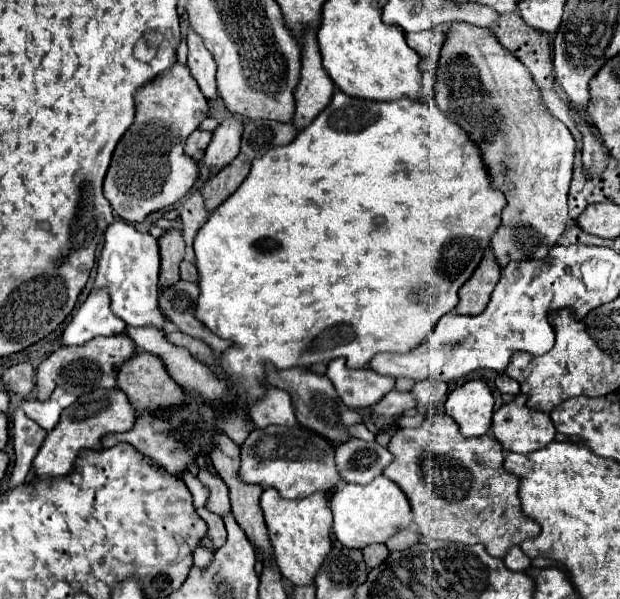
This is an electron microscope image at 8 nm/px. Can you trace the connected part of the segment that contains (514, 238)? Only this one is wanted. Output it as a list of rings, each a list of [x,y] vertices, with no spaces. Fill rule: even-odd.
[[[455,23],[447,33],[443,45],[435,99],[441,111],[445,111],[453,121],[457,121],[479,145],[483,159],[493,177],[493,185],[507,197],[507,207],[503,209],[503,225],[491,237],[491,253],[499,267],[505,267],[509,261],[523,259],[543,259],[549,249],[559,241],[567,223],[567,193],[573,171],[575,139],[569,129],[557,121],[545,109],[537,85],[531,81],[525,65],[515,59],[515,55],[499,41],[489,29],[475,27],[469,23]]]

